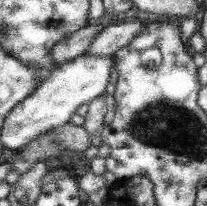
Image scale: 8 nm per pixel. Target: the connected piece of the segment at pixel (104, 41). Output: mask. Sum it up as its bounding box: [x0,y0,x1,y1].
[85,17,145,56]

